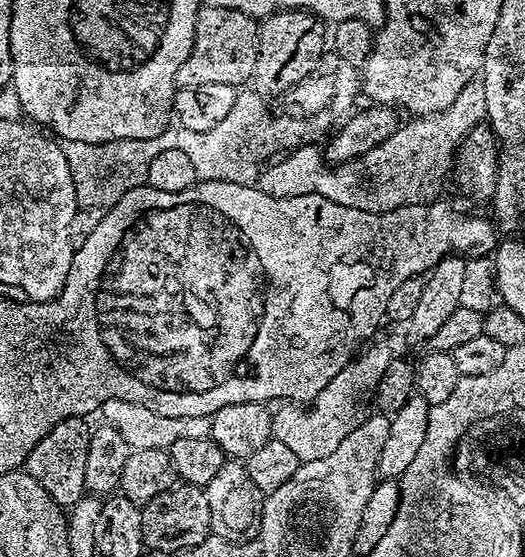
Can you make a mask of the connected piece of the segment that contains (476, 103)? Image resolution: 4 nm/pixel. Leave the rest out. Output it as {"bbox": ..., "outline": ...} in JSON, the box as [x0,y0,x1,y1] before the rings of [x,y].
{"bbox":[339,77,487,213],"outline":[[[476,77],[461,89],[461,94],[446,111],[430,117],[412,118],[408,125],[406,122],[396,129],[385,143],[373,147],[364,156],[367,169],[363,173],[355,173],[355,177],[347,177],[347,185],[339,185],[339,189],[343,189],[343,197],[351,197],[351,201],[342,205],[370,213],[387,213],[397,207],[436,200],[450,167],[452,170],[454,166],[460,142],[473,127],[486,120],[487,109],[484,83],[482,78]]]}

